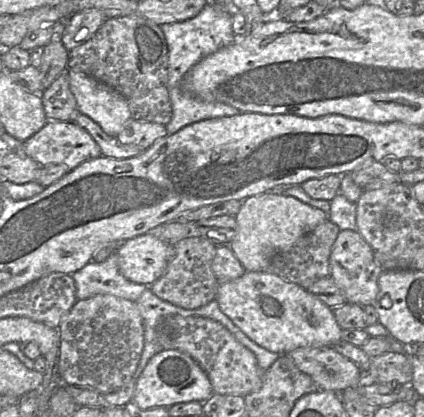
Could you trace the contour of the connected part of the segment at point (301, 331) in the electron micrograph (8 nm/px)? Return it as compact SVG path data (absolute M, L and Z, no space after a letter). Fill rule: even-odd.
M246 271L241 277L234 279L230 282L220 283L219 289L216 295L215 300L217 301L220 310L223 314L225 314L231 321L254 343L259 345L260 347L265 348L270 352L274 352L280 355L288 354L289 352L303 347L322 347L322 346L333 346L339 341L341 341L341 332L342 329L336 322L333 309L329 306L325 305L322 301L317 299L314 295L307 292L305 289L300 286L287 282L284 279L280 278L276 274L272 272L253 272Z

